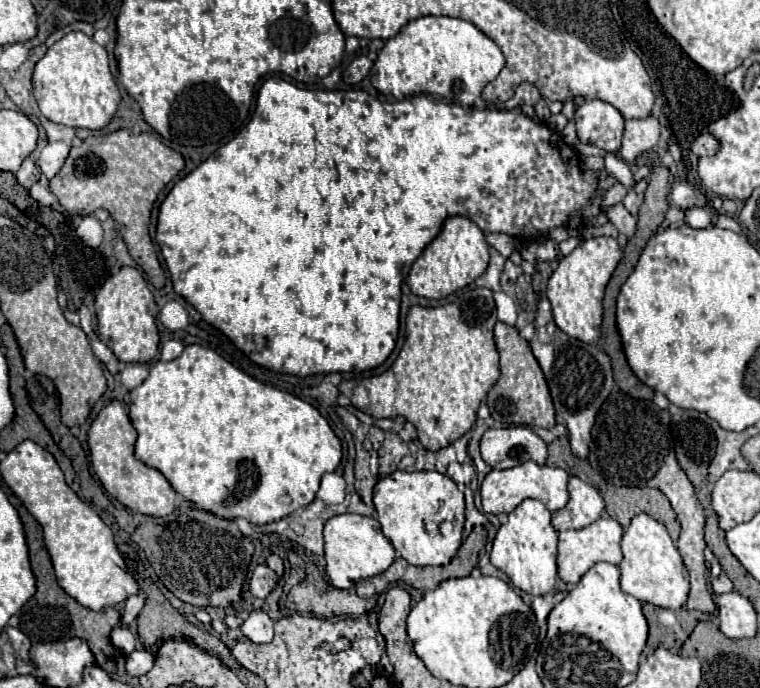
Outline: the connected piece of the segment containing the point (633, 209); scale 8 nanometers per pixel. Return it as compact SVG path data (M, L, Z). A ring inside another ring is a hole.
M628 190L628 194L624 196L622 204L630 210L632 216L636 216L636 214L638 214L638 208L640 208L640 198L638 198L638 194L636 194L634 190Z

